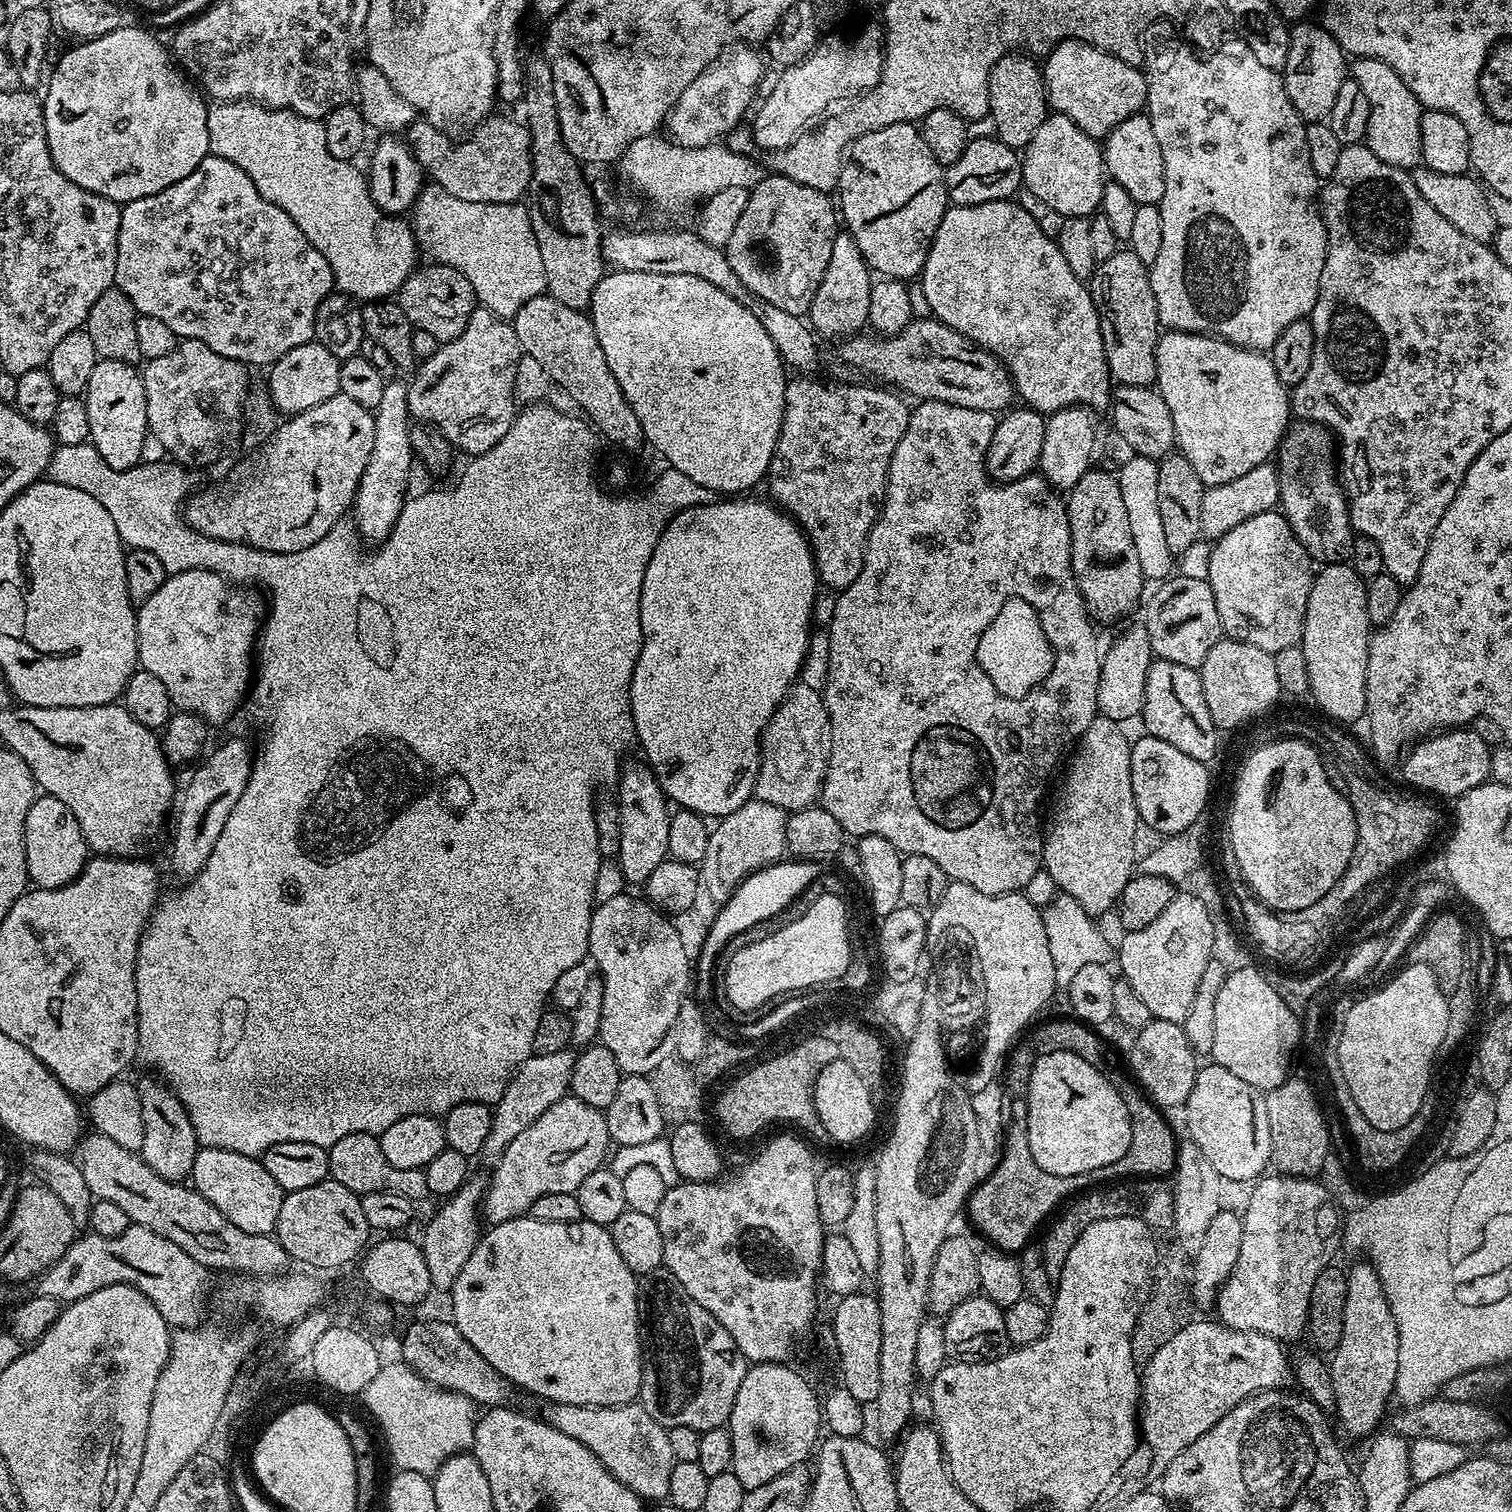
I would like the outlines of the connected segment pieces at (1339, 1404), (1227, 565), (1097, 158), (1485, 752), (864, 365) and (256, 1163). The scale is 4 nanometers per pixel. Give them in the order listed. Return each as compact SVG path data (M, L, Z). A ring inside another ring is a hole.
M1371 1263L1347 1269L1346 1314L1342 1318L1342 1342L1330 1356L1336 1407L1334 1415L1352 1436L1371 1437L1381 1427L1384 1407L1393 1399L1398 1374L1398 1326L1388 1305L1382 1282Z
M1283 512L1254 514L1213 544L1206 579L1210 590L1214 590L1223 635L1273 654L1297 647L1314 579L1314 561L1298 542Z
M1049 114L1042 126L1034 130L1034 138L1022 149L1022 163L1024 165L1023 187L1028 188L1037 198L1043 198L1048 205L1065 218L1070 216L1091 217L1102 202L1102 190L1106 183L1106 169L1104 153L1101 145L1090 134L1086 134L1070 118L1059 114Z
M1471 727L1444 730L1421 739L1403 757L1404 776L1414 787L1421 788L1424 792L1433 792L1436 796L1459 798L1474 790L1474 786L1489 783L1492 751L1493 749L1488 747Z
M913 319L912 323L894 336L849 336L841 343L844 345L840 348L840 356L850 367L868 376L877 376L880 379L877 381L895 386L909 397L912 395L920 400L937 400L993 414L1011 409L1016 387L1012 384L1012 375L999 356L979 348L974 341L958 334L958 330L946 326L941 320L927 319Z
M201 1147L194 1158L190 1184L202 1198L206 1198L206 1202L210 1202L210 1206L218 1206L238 1230L246 1230L246 1234L275 1233L278 1210L282 1210L286 1193L278 1182L274 1182L263 1159L238 1154L234 1150Z

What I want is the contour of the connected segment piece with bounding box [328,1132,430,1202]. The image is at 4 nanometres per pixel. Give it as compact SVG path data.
M365 1132L346 1134L346 1138L338 1138L338 1142L334 1142L334 1146L328 1149L328 1175L359 1197L385 1192L399 1194L401 1198L419 1202L429 1199L430 1196L424 1169L398 1170L398 1166L393 1166L386 1159L386 1154L382 1154L380 1137Z

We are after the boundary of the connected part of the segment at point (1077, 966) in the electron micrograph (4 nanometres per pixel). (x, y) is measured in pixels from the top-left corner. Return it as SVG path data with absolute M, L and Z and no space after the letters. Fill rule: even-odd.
M1059 893L1047 907L1041 909L1041 916L1046 931L1046 942L1049 943L1050 958L1053 959L1057 987L1067 988L1078 971L1086 965L1109 965L1115 959L1116 950L1113 943L1111 946L1098 930L1093 917L1071 896Z

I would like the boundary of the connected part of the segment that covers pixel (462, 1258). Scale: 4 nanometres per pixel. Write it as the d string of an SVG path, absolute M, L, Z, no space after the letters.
M473 1175L452 1196L443 1201L444 1204L428 1220L424 1228L422 1247L426 1258L426 1267L430 1270L430 1282L433 1289L451 1289L454 1278L462 1274L462 1266L466 1266L466 1258L474 1250L476 1241L482 1235L482 1201L486 1187L485 1177Z

